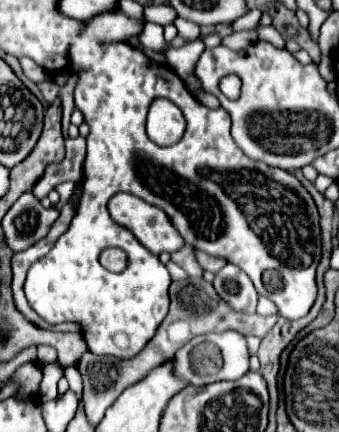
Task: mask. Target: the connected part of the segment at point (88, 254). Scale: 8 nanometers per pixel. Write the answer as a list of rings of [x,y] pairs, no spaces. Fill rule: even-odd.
[[[126,42],[104,44],[100,64],[78,72],[74,102],[84,114],[84,122],[90,126],[90,134],[86,136],[88,156],[84,162],[84,194],[70,228],[58,238],[54,248],[44,258],[30,266],[24,282],[24,292],[30,306],[46,322],[78,322],[90,352],[126,360],[136,356],[152,340],[156,328],[166,318],[170,306],[170,274],[158,256],[144,248],[130,230],[110,218],[106,206],[116,192],[128,192],[150,202],[152,206],[158,206],[168,214],[170,222],[176,226],[186,244],[242,268],[254,282],[258,294],[270,298],[284,318],[298,320],[310,312],[312,304],[316,302],[316,268],[322,256],[320,216],[316,204],[294,174],[290,176],[284,170],[250,160],[236,146],[230,136],[230,114],[224,108],[212,110],[202,106],[170,66],[152,62],[142,50]],[[154,98],[174,102],[186,118],[184,138],[174,146],[160,148],[146,136],[146,114]],[[254,230],[262,230],[262,236],[258,236]],[[104,248],[122,248],[127,253],[128,266],[125,271],[112,273],[102,268],[98,256]],[[124,340],[128,342],[128,347],[120,349],[120,342]]]

